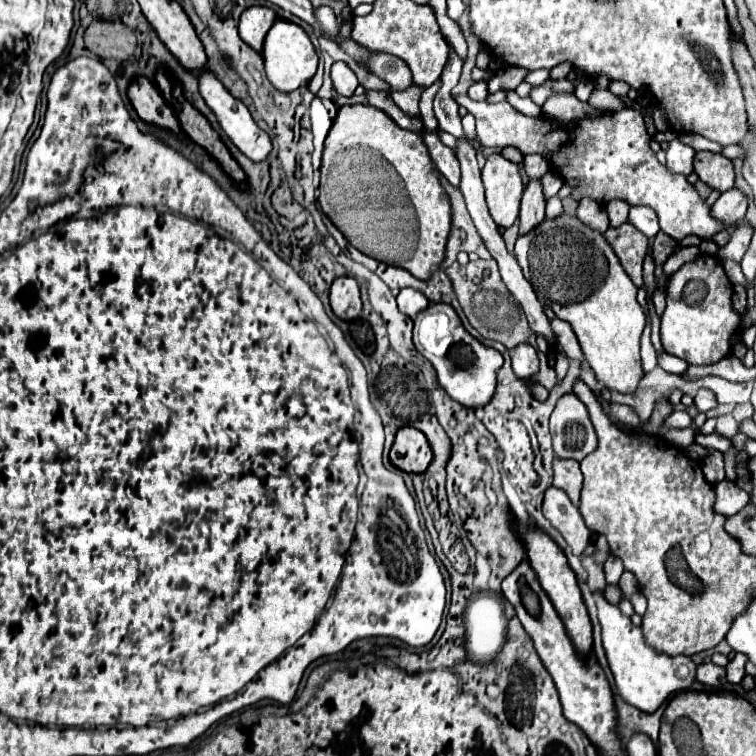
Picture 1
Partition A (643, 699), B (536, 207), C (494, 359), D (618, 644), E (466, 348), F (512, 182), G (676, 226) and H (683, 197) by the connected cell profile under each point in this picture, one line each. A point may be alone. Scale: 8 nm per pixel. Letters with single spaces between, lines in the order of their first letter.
A D
B
C E
F
G H

